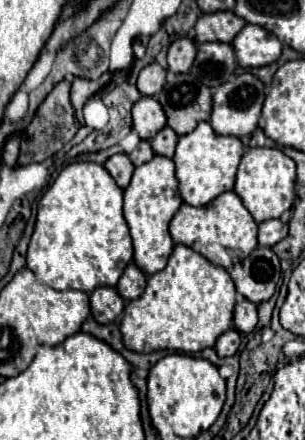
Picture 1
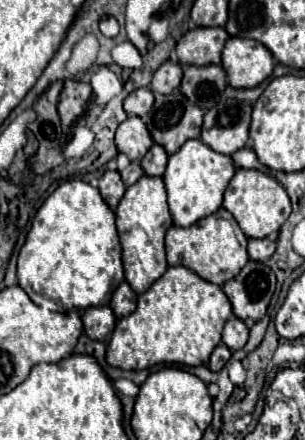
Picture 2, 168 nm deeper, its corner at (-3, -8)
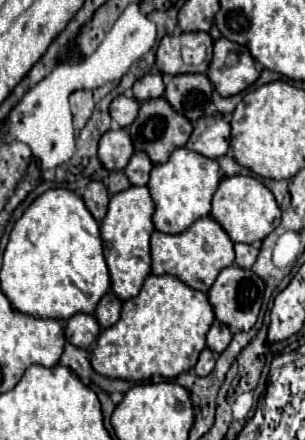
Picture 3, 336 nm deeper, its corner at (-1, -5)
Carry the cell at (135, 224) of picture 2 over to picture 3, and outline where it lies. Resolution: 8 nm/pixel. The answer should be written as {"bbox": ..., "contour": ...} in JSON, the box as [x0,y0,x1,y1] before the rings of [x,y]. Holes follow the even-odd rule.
{"bbox":[100,187,154,301],"contour":[[[128,187],[122,193],[110,197],[108,213],[100,221],[100,237],[104,247],[104,259],[110,271],[112,291],[128,301],[140,293],[140,285],[150,275],[150,235],[154,233],[152,225],[154,203],[148,193],[148,187]]]}

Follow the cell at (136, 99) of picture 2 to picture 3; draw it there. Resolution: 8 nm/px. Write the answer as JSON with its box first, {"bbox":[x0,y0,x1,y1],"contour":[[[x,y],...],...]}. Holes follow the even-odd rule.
{"bbox":[110,97,138,129],"contour":[[[116,97],[110,105],[110,117],[112,121],[118,123],[118,127],[126,129],[134,119],[136,119],[136,113],[138,113],[138,101],[132,99],[132,97]]]}

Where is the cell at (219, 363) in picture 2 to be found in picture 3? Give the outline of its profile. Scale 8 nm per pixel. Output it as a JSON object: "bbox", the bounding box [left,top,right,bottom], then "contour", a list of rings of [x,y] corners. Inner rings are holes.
{"bbox":[194,349,216,377],"contour":[[[204,349],[194,365],[194,373],[198,377],[206,377],[212,369],[214,369],[214,363],[216,363],[216,355],[210,351],[210,349]]]}

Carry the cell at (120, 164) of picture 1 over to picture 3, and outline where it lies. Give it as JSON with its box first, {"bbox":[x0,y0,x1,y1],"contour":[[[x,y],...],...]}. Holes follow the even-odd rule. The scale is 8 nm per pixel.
{"bbox":[82,181,110,221],"contour":[[[92,181],[92,183],[88,183],[82,199],[84,199],[86,209],[92,213],[92,217],[96,221],[102,221],[104,215],[106,215],[106,209],[108,209],[108,201],[110,201],[108,189],[102,183]]]}

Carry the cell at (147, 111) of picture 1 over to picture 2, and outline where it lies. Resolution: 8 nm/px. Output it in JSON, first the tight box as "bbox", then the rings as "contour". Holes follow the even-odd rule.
{"bbox":[116,116,154,162],"contour":[[[128,116],[116,132],[116,144],[118,150],[128,154],[128,158],[132,162],[140,162],[144,158],[144,154],[150,150],[150,146],[154,144],[146,122],[140,116]]]}

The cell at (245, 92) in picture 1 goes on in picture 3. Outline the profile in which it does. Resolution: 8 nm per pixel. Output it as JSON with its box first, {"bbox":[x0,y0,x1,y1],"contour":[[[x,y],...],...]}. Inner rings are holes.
{"bbox":[186,115,228,159],"contour":[[[228,115],[202,117],[194,123],[194,131],[186,143],[186,149],[204,155],[208,159],[218,159],[228,153]]]}

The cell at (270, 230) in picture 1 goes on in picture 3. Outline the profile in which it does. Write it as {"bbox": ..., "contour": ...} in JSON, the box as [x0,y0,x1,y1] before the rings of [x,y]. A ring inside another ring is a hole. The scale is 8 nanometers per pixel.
{"bbox":[234,243,258,269],"contour":[[[236,243],[234,253],[236,253],[234,265],[242,267],[242,269],[250,269],[258,257],[258,249],[254,245],[244,245],[244,243]]]}

